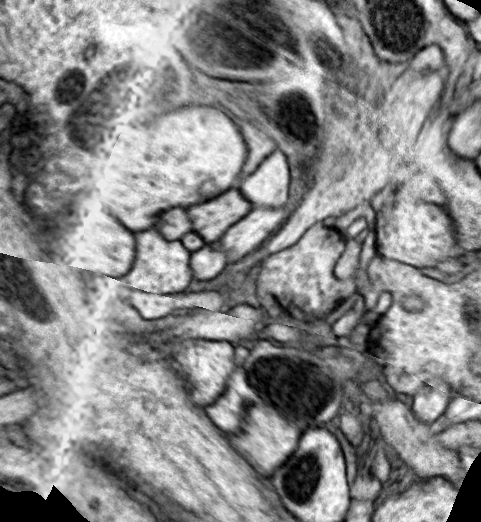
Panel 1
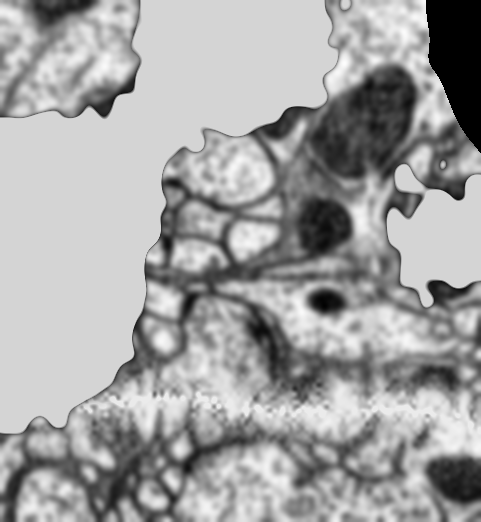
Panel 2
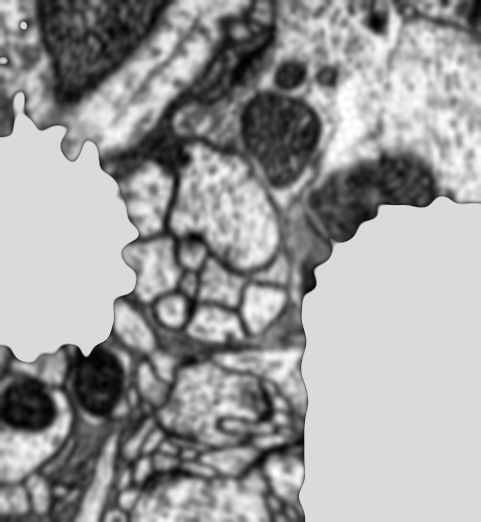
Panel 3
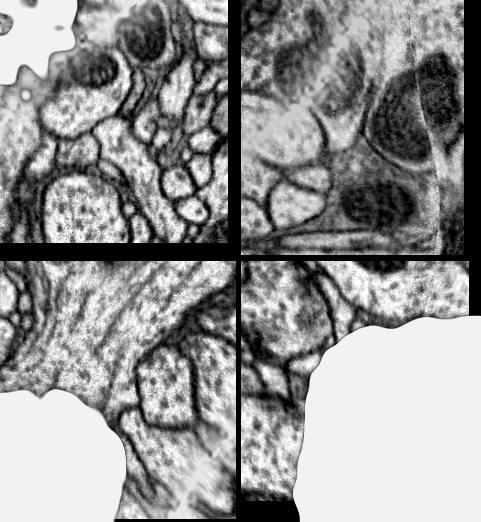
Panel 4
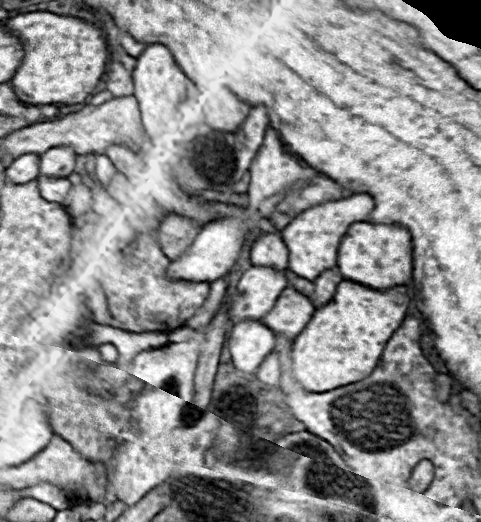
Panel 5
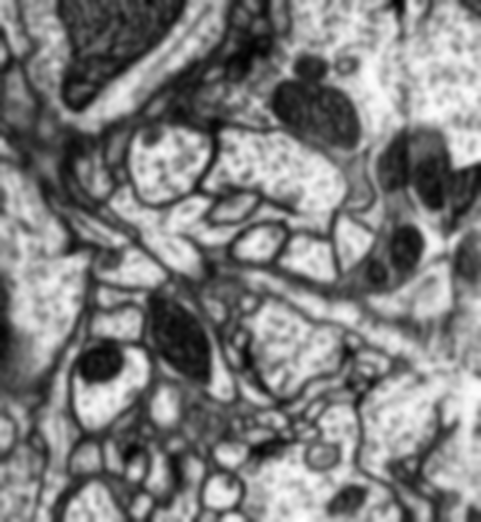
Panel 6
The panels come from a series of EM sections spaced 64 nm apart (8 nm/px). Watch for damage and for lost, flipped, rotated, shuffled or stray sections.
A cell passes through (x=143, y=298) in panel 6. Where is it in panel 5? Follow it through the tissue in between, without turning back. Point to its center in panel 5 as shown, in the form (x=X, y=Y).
(x=207, y=158)

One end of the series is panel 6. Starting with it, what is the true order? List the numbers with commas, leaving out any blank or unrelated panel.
6, 1, 3, 2, 4, 5

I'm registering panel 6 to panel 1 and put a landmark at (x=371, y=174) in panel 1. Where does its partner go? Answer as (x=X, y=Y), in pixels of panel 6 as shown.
(x=413, y=349)

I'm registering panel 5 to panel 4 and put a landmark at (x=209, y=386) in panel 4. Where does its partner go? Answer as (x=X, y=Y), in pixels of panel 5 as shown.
(x=363, y=299)

